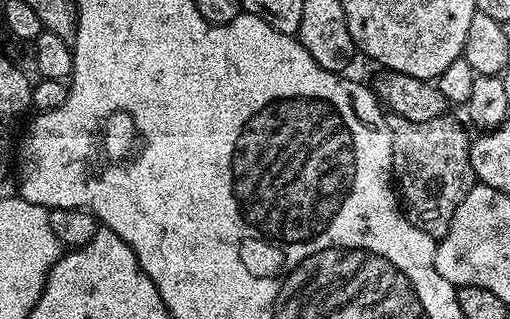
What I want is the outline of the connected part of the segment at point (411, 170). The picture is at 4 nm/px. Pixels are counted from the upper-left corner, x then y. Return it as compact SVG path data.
M390 113L386 119L392 131L392 177L400 194L401 208L417 229L435 239L448 235L456 207L476 184L470 158L471 134L466 134L465 124L462 126L452 117L447 115L428 119L428 123L412 123L412 119Z

